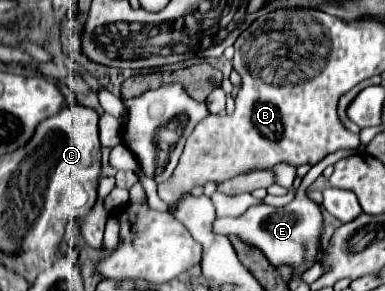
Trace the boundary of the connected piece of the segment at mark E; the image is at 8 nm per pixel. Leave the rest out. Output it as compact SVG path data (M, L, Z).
M297 194L293 202L283 208L257 204L251 206L239 218L217 218L213 222L213 232L223 236L237 236L249 248L261 250L273 266L289 264L295 268L297 274L301 274L311 266L311 260L317 254L321 226L323 226L323 216L319 210L319 218L317 218L317 204L309 200L305 194Z

